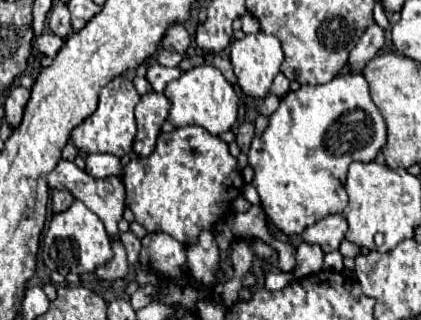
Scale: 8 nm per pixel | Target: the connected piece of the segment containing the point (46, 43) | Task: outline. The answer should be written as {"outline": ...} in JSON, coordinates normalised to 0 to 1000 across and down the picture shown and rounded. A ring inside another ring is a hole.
{"outline":[[[119,97],[100,103],[100,109],[86,122],[90,159],[105,166],[105,172],[114,172],[114,178],[133,178],[133,166],[138,166],[143,147],[147,147],[147,134],[152,134],[152,128],[147,128],[138,109],[124,109]]]}

